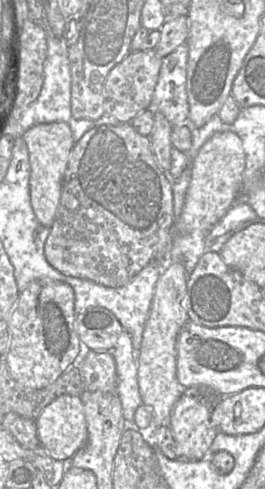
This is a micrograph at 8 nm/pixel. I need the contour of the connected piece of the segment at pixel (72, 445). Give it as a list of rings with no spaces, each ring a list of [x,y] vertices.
[[[61,395],[48,404],[36,419],[37,436],[49,456],[66,460],[87,442],[88,430],[79,396]]]

